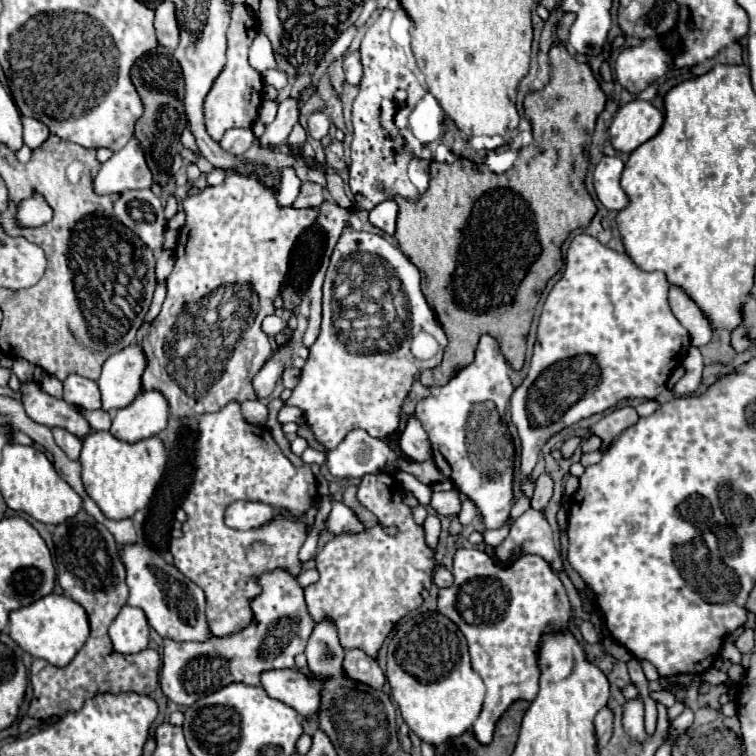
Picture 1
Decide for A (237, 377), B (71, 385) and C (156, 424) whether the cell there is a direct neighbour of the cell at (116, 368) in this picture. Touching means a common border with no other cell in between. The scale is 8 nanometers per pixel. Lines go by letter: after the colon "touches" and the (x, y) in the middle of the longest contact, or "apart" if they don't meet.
A: touches (144, 365)
B: touches (99, 392)
C: touches (127, 405)

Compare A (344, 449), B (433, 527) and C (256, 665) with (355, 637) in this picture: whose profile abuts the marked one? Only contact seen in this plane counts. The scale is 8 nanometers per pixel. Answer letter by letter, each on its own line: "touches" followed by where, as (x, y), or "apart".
A: touches (371, 473)
B: touches (426, 541)
C: touches (306, 607)

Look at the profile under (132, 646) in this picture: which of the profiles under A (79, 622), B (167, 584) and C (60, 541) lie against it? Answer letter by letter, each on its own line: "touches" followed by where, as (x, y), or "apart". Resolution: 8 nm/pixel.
A: apart
B: touches (143, 613)
C: touches (111, 642)

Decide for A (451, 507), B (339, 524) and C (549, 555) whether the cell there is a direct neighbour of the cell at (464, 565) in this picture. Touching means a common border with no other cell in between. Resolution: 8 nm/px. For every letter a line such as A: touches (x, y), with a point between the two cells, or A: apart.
A: apart
B: apart
C: touches (543, 559)

